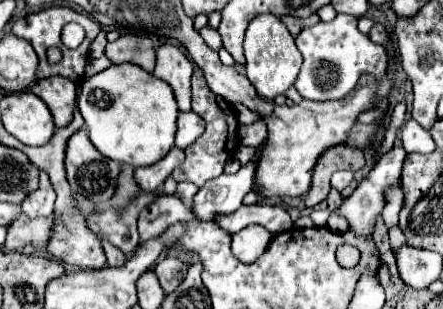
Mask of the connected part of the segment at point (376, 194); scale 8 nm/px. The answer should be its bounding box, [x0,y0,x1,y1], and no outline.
[309,145,407,235]

